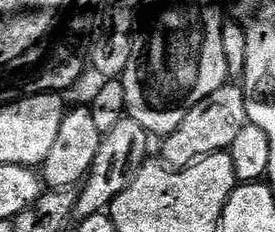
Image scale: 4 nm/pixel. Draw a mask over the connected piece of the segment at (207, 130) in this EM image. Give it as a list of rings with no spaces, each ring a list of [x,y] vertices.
[[[226,85],[215,89],[215,93],[211,93],[209,97],[199,101],[199,105],[195,105],[189,110],[187,117],[179,125],[179,129],[175,129],[175,133],[164,136],[164,162],[174,169],[180,169],[189,167],[207,155],[228,152],[235,137],[239,137],[239,133],[243,133],[243,129],[248,124],[244,86]]]

